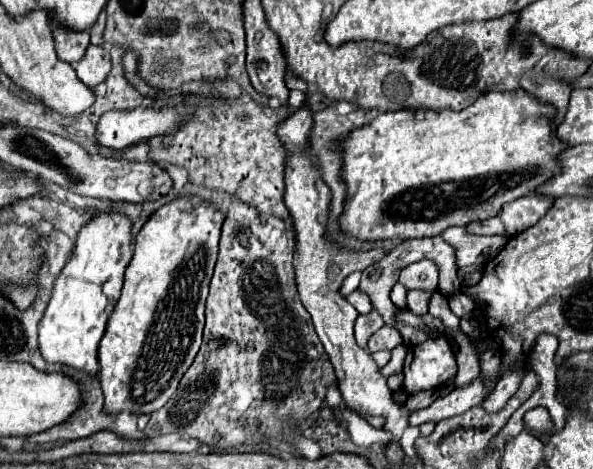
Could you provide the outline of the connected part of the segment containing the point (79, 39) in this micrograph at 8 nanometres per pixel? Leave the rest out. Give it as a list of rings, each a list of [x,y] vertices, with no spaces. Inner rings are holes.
[[[65,27],[53,29],[55,37],[55,49],[59,59],[67,63],[75,63],[85,55],[85,49],[89,47],[89,31],[73,31]]]

